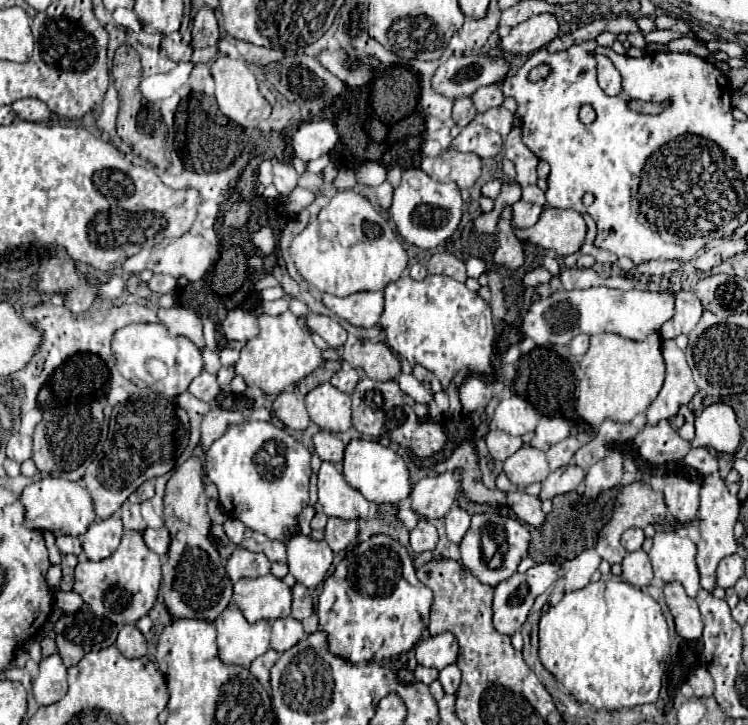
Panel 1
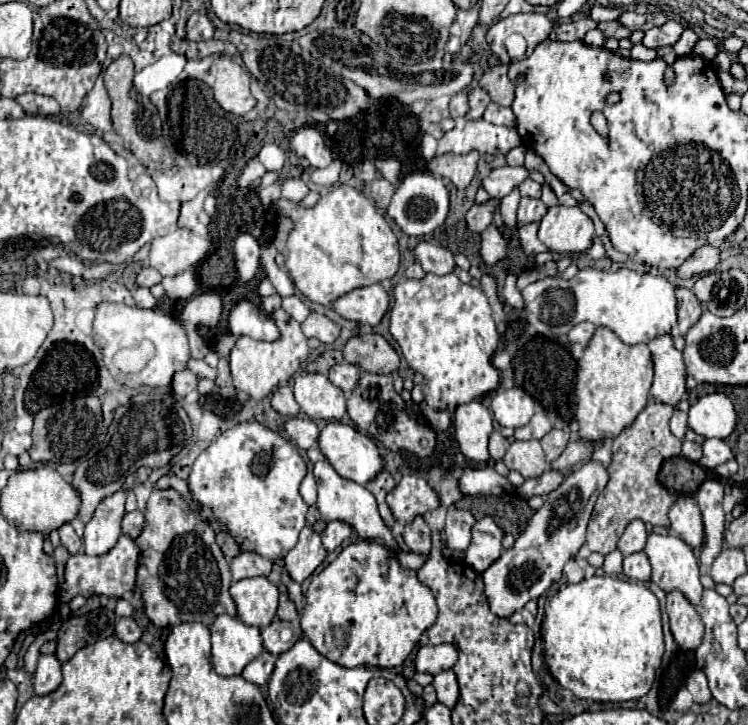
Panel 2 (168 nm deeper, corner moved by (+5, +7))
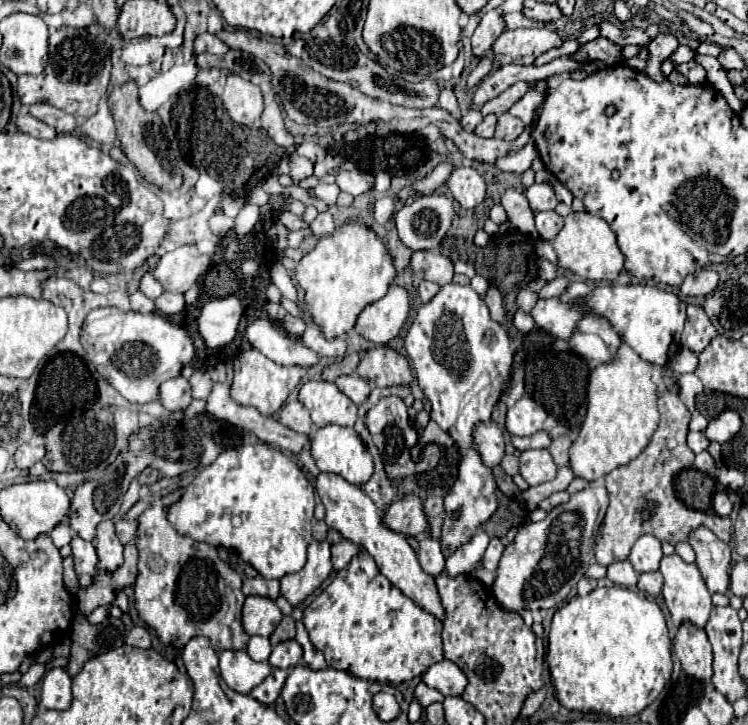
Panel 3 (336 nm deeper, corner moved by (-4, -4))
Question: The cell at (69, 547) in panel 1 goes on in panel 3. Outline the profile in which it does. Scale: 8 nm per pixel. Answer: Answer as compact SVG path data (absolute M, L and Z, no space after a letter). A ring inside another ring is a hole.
M75 536L71 542L71 548L73 548L75 572L79 576L79 588L89 588L99 572L95 546L93 546L93 542L87 542L81 536Z

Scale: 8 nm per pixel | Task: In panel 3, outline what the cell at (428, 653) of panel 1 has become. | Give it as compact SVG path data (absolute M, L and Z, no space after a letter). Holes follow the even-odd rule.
M441 660L441 662L433 664L423 674L423 682L429 688L439 690L443 696L461 696L467 686L467 678L461 672L461 668L449 660Z

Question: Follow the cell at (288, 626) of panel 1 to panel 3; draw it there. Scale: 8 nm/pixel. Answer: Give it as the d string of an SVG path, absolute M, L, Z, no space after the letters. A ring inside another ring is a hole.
M285 640L277 646L273 646L271 656L269 656L269 664L273 668L293 668L301 662L303 658L303 648L297 644L297 640Z

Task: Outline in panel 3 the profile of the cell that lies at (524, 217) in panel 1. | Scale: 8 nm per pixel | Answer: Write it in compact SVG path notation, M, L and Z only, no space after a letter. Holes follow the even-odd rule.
M535 212L535 224L543 240L553 240L563 228L563 218L557 212Z

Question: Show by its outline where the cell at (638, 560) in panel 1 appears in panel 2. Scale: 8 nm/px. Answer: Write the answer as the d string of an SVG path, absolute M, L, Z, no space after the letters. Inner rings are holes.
M632 553L624 557L622 573L632 581L648 581L650 579L650 561L646 553Z

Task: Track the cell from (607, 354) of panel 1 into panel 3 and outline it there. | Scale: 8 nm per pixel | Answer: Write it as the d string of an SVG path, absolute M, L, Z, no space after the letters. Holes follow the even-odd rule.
M621 344L613 362L591 372L587 400L587 416L571 446L569 466L575 476L595 482L611 470L635 460L657 430L657 386L651 382L651 364L641 360L627 344Z

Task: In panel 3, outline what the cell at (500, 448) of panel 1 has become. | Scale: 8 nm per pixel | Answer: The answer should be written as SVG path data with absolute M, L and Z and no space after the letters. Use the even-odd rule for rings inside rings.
M505 454L503 460L501 460L501 468L509 474L509 476L515 476L519 472L519 458L517 454Z

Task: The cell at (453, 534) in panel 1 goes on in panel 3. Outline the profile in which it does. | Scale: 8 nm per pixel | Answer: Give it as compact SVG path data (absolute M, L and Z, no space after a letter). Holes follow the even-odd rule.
M479 532L469 544L463 544L453 556L447 558L447 566L445 572L455 578L459 574L469 574L477 568L479 560L483 558L483 552L489 544L489 536L485 532Z

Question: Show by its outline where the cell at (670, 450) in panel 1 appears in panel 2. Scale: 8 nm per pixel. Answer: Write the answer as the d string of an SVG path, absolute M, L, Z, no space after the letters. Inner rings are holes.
M650 403L646 409L634 419L632 425L622 429L618 437L612 439L612 453L614 461L608 467L610 481L600 493L596 507L592 511L590 523L588 523L588 535L586 545L590 551L596 551L600 555L608 555L618 549L618 539L624 531L624 527L632 519L640 519L644 523L668 527L668 509L672 505L670 491L658 481L658 471L664 461L664 457L676 457L680 455L682 441L672 435L668 421L672 417L670 405Z

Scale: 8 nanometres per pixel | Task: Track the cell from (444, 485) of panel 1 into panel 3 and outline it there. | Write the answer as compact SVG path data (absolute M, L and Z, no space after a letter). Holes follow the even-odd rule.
M409 494L403 500L393 502L383 514L383 524L389 530L405 536L417 536L427 532L429 528L423 514L423 502L415 494Z

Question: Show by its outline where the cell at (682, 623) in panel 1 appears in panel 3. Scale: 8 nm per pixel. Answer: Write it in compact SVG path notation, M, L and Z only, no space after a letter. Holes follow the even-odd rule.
M681 624L679 632L673 640L673 648L677 658L681 660L681 668L685 674L697 678L699 682L707 684L713 676L711 662L711 644L703 628L695 628L691 624Z

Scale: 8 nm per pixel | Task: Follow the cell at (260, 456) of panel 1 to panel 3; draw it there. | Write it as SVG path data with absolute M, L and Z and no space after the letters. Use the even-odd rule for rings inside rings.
M245 444L223 450L211 466L203 468L195 476L195 480L185 488L181 500L167 506L165 512L169 524L181 532L181 536L205 542L215 548L235 550L263 578L279 580L285 574L299 572L305 566L307 546L313 541L313 526L318 522L314 517L317 502L311 482L289 454L269 444Z

